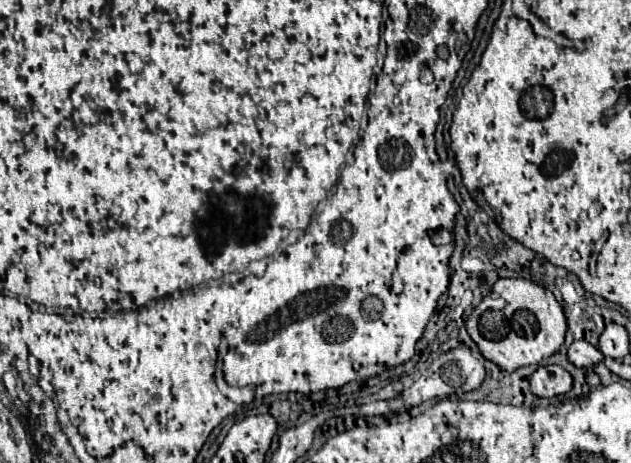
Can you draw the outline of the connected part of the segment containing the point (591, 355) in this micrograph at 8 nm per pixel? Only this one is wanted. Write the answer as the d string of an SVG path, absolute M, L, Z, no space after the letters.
M574 341L568 347L568 359L570 359L572 365L582 367L582 369L588 369L588 367L598 365L604 359L604 355L600 353L598 347L590 345L588 341Z

